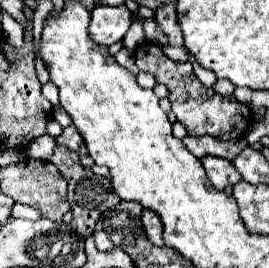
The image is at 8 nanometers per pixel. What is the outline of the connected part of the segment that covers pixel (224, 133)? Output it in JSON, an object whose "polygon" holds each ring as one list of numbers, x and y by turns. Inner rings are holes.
{"polygon":[[142,43,136,51,136,65,140,71,148,71,156,77,158,83,166,85,170,91,170,103,172,103,172,111,176,113,178,121,188,129,188,135,210,135,222,141,230,141,230,139,242,139,250,121,252,121,252,113,246,105,242,105,240,101,236,101,236,97,222,97,218,95,214,89,204,87,198,77,192,71,190,63,176,63,172,59,168,59,162,49,154,43]]}

